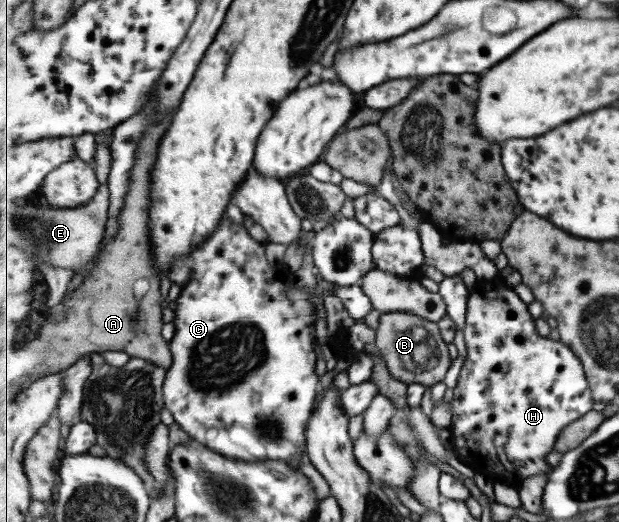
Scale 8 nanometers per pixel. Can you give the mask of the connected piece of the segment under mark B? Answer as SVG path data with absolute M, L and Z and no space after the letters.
M404 311L381 313L378 321L376 346L394 378L408 384L421 384L424 388L444 380L452 358L447 353L447 342L441 336L439 323Z

